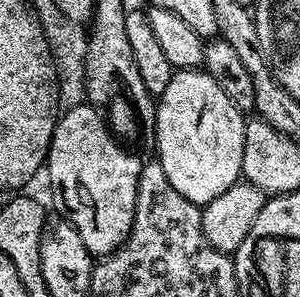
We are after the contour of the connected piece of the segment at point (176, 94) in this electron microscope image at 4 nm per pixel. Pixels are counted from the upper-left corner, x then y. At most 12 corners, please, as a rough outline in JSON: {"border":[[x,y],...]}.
{"border":[[180,69],[156,108],[158,162],[209,203],[241,178],[245,116]]}

